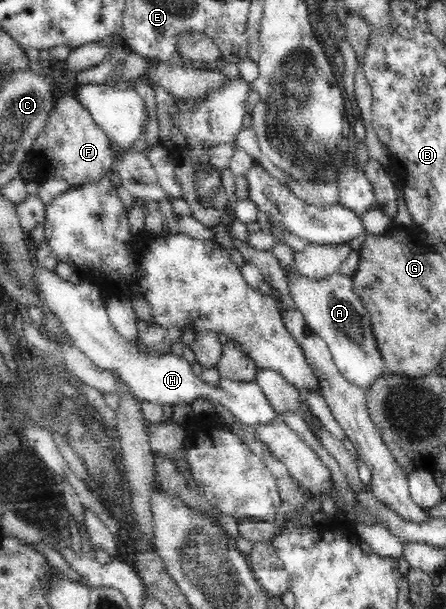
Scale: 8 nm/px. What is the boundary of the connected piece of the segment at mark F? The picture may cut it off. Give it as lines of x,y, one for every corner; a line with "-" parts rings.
74,90
58,92
54,106
49,111
43,129
37,134
28,156
18,167
23,184
34,182
36,171
46,168
49,178
62,179
71,188
111,179
115,171
115,155
109,136
97,125
93,116
75,96

